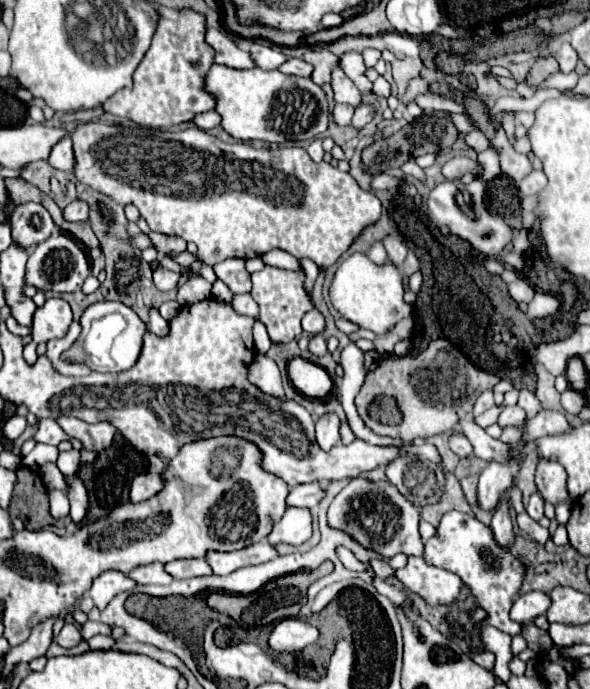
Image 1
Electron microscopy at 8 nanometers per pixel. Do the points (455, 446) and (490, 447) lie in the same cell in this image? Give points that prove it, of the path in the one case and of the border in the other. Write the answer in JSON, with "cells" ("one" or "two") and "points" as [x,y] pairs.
{"cells":"two","points":[[457,431],[460,434],[463,434],[472,443],[473,454]]}

